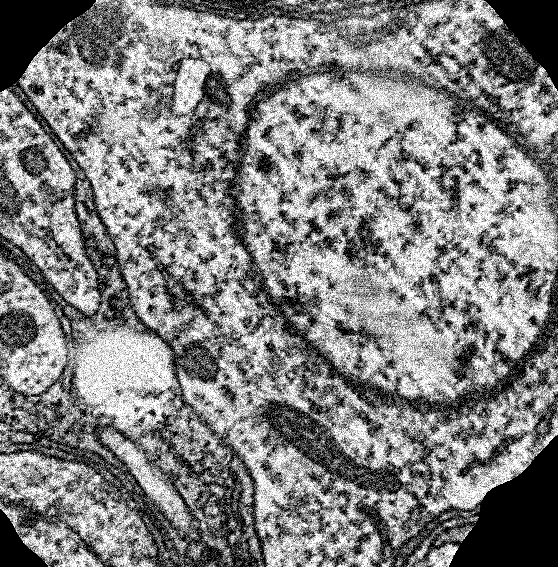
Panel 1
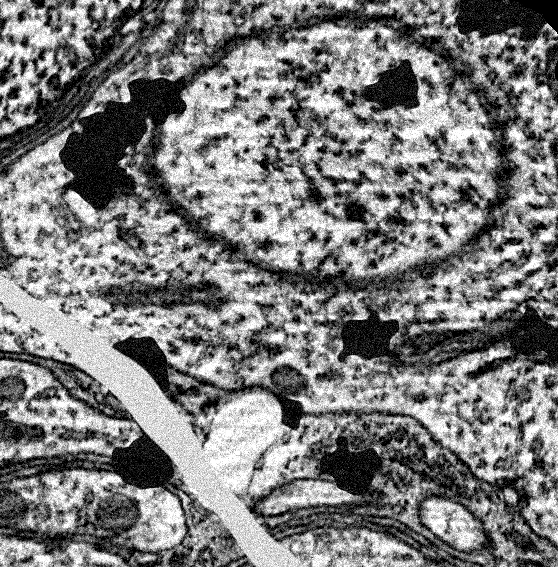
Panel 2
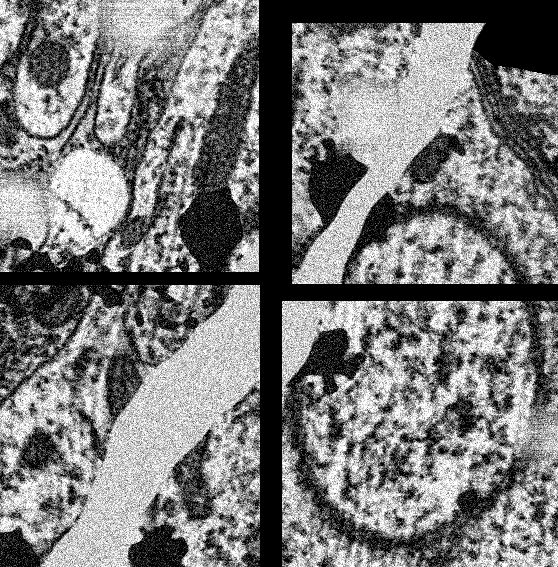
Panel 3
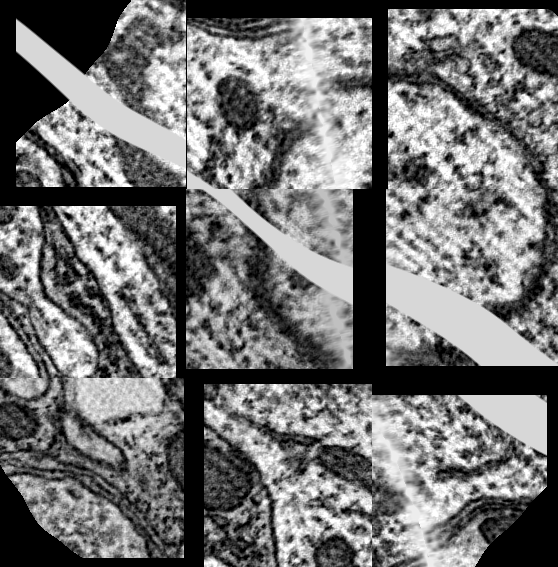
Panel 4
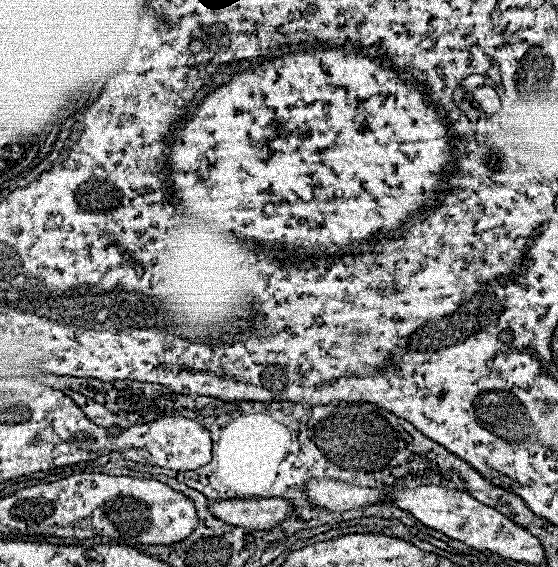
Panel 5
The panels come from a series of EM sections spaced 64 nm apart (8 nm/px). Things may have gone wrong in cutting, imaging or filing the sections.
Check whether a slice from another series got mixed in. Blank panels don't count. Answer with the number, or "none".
none

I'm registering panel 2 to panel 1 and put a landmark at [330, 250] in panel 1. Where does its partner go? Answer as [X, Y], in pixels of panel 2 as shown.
[303, 209]

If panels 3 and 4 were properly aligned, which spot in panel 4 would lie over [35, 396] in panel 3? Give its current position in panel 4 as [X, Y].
[297, 540]

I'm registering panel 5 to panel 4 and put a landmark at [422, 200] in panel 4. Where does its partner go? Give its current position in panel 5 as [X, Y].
[320, 155]

